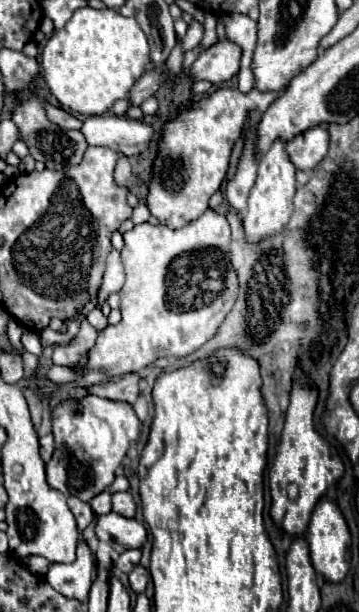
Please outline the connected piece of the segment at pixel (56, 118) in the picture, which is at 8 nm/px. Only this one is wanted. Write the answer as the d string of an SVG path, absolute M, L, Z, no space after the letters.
M45 104L45 112L47 112L47 118L49 118L53 124L61 126L61 128L67 128L67 130L69 130L69 128L75 128L75 130L81 128L81 120L75 118L73 114L69 114L69 112L63 110L63 108Z

